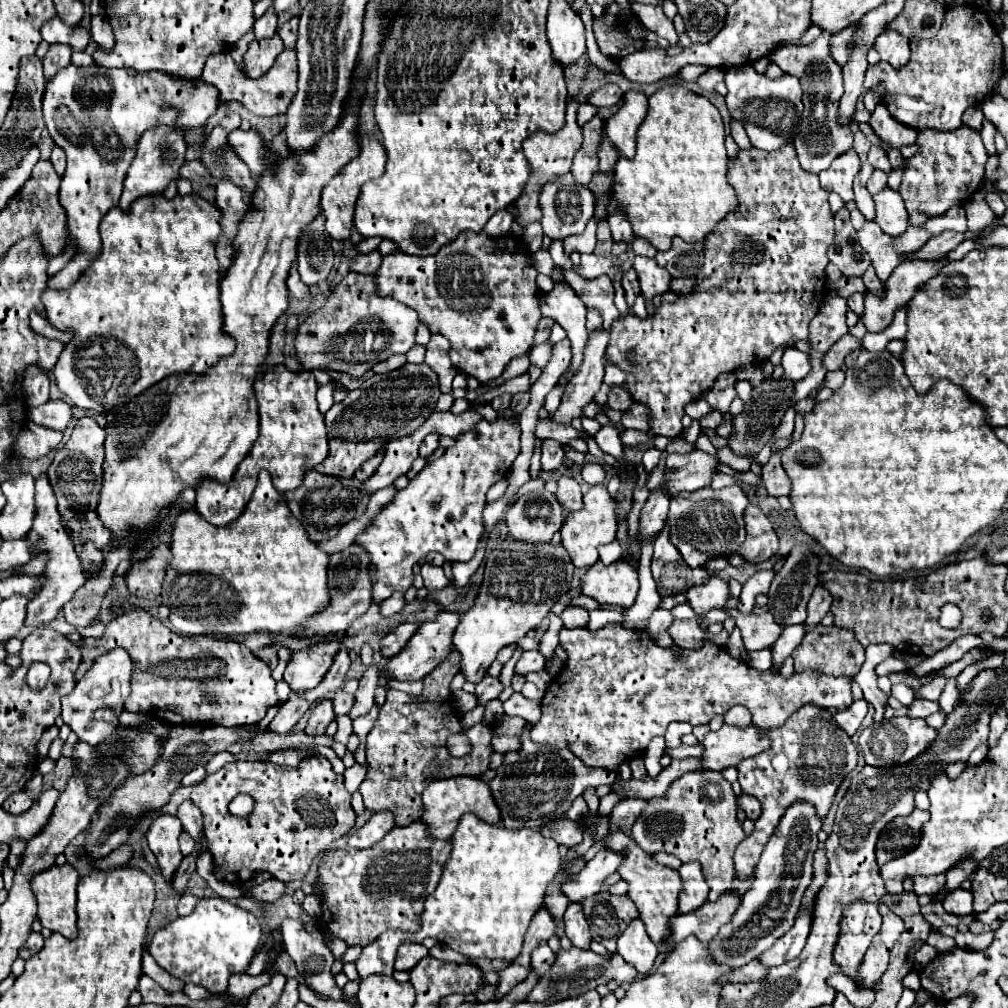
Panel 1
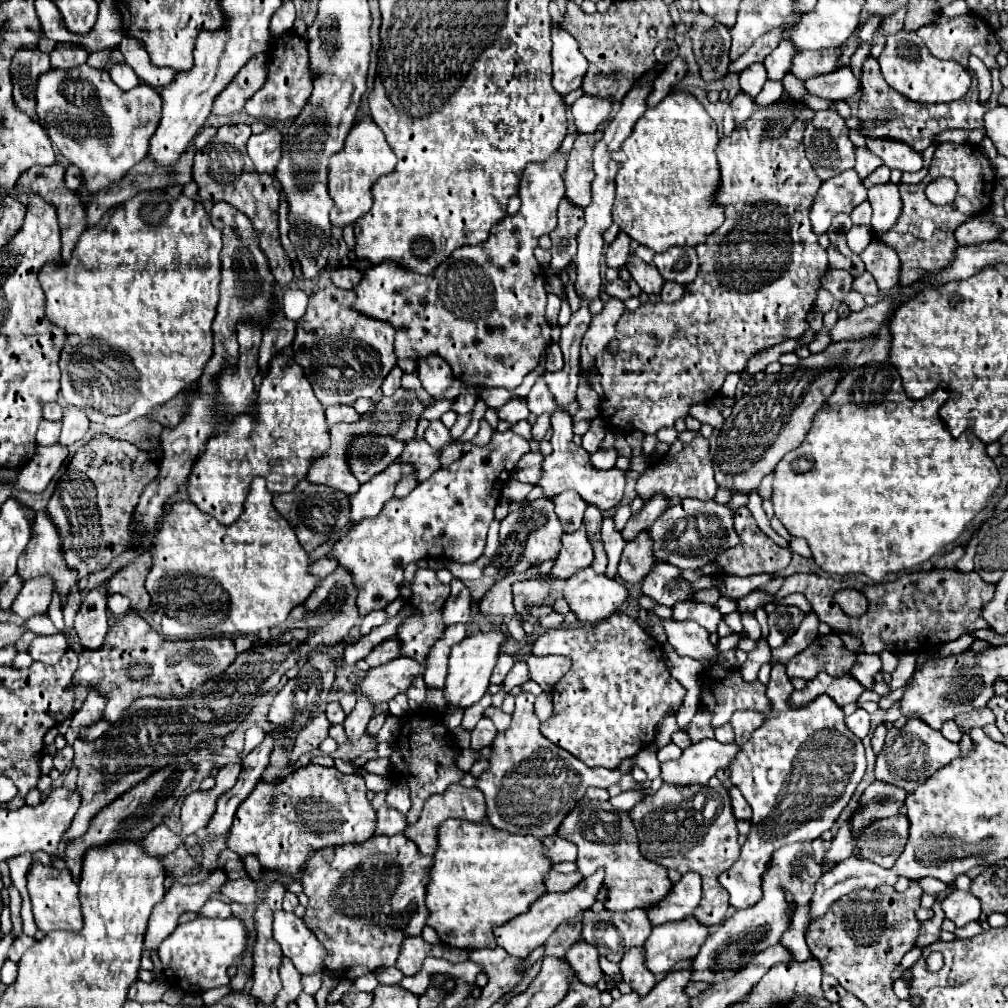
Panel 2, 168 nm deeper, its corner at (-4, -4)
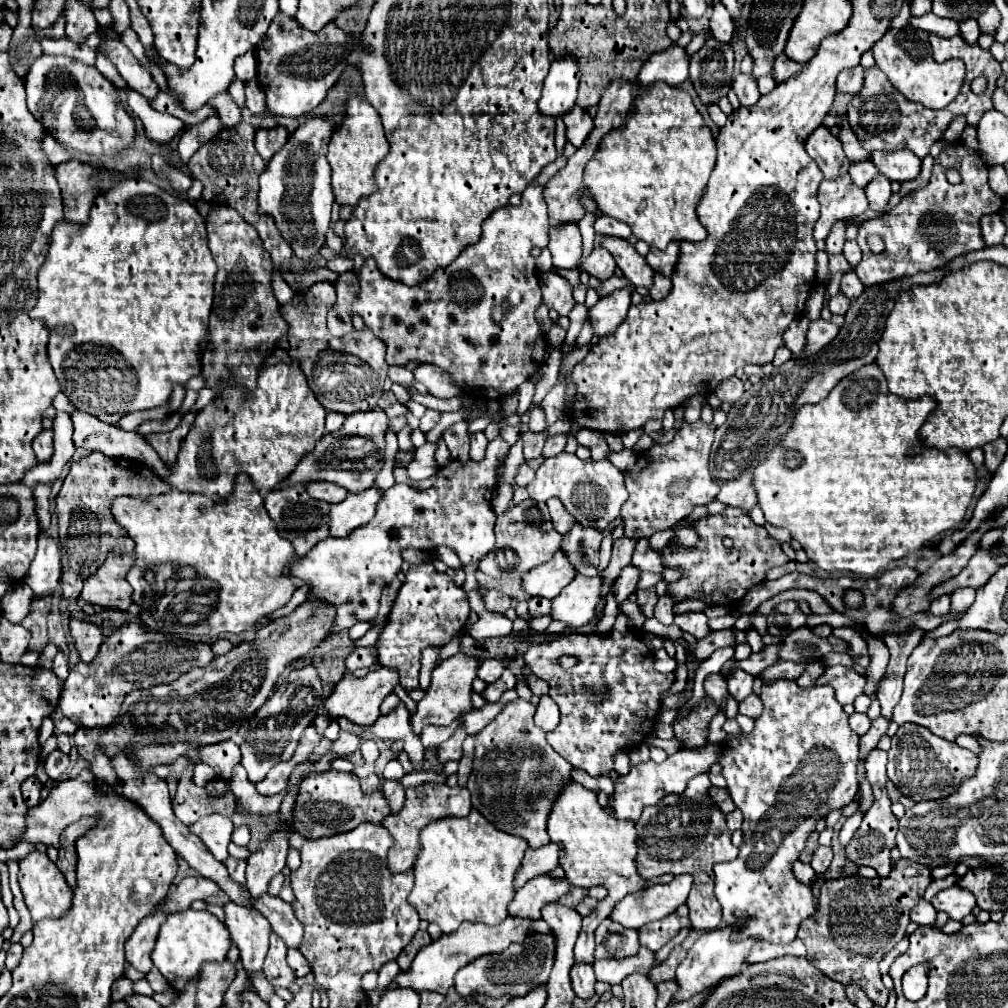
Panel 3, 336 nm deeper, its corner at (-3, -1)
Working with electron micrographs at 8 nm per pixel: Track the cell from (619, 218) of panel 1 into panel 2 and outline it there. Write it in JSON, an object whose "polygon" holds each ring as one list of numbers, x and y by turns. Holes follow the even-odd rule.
{"polygon":[[620,232,618,238,606,250,606,264,612,268,624,266,628,260,628,254,630,254,630,242,632,242,632,238,626,232]]}

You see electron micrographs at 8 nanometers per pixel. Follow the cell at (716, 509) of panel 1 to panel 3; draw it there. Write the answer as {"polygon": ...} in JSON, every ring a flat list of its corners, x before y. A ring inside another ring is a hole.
{"polygon":[[637,541,633,559,631,559,633,567,637,567,639,571,651,571,651,573,663,573,663,565,661,565,661,553,653,551,653,549,645,549,643,541]]}

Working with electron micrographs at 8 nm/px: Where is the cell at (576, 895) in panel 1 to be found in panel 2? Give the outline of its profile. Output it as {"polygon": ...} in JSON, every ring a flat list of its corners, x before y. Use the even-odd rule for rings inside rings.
{"polygon":[[600,868,596,870,592,876,580,880,572,890,568,892,548,892,546,896,542,896,542,900,536,900,528,912,524,912,522,916,516,916,514,920,510,920,510,924,504,924,502,928,494,928,494,936,498,936,498,944,510,952,512,956,518,958,526,958,534,948,542,946,548,936,566,920,576,918,578,914,582,914,584,910,588,910,594,902,596,902,596,894,602,886,606,872]]}

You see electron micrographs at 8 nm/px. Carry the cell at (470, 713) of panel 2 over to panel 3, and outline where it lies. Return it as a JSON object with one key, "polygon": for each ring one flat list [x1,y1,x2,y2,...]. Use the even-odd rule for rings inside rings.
{"polygon":[[459,727,459,729,449,737,447,743,443,743,443,745,437,747,437,759,441,761,441,765,447,763,447,761,451,761,451,759,453,759,453,761,459,761,459,759,461,759,461,745,463,745,465,737,467,737,465,729]]}

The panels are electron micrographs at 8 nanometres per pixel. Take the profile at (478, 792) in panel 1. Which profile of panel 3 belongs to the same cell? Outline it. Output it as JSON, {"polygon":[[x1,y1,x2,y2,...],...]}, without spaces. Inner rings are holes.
{"polygon":[[423,783,423,785,417,785,417,787,409,787,403,809,399,813,391,813,381,823,391,833,391,837,395,839,391,849,389,849,389,853,387,853,387,869,391,873,403,873,403,871,411,869,413,857,417,855,417,837,419,837,419,831,425,825,429,825,435,819,449,817,449,815,467,817,469,811,471,811,469,791,459,787,459,785,457,787,449,787,445,783]]}

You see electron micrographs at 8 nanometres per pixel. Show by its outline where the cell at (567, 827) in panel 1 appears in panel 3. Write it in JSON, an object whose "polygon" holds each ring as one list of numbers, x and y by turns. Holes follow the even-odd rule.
{"polygon":[[549,843,549,845,543,845,541,849,527,849,523,863,521,863,521,869,517,869,513,887,521,889,529,879,545,875,545,873,553,871,557,865,559,865,557,845]]}

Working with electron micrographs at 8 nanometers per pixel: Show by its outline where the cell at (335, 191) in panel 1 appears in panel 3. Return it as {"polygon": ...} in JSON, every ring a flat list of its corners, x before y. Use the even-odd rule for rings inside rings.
{"polygon":[[357,95,347,101,345,117,341,125,335,129,329,141,329,153,327,161,331,165,331,185,333,193,339,205,357,205,361,197,367,197,375,191,375,167,377,163,389,153,389,143,383,133,383,125,379,119,379,113,367,103,365,97]]}

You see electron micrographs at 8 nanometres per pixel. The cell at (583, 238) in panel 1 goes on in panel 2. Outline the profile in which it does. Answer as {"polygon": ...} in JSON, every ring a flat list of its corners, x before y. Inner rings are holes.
{"polygon":[[670,92,656,108,646,110,622,148,614,154,614,160,620,162,620,170,616,174,612,218,620,230,654,252,666,252,666,248,674,244,698,246,706,242,706,238,724,222,724,208,714,204,714,196,720,188,720,168,716,158,718,142,716,122,688,92]]}

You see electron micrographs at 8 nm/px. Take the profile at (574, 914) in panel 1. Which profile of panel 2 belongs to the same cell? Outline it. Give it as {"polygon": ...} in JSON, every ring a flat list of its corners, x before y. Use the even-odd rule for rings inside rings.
{"polygon":[[578,938,570,950,566,952,566,960,574,970,578,972,578,978,582,984,596,986,596,982,602,976,602,970,598,966,598,950,592,944,586,944,584,938]]}

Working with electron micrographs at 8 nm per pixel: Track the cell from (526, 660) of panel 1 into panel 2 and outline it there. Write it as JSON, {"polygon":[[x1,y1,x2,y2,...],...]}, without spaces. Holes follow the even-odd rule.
{"polygon":[[516,662,514,668,508,672,508,678,504,680,504,690,510,692,514,686,522,686,524,682,530,680,530,672,528,672,528,664,526,662]]}

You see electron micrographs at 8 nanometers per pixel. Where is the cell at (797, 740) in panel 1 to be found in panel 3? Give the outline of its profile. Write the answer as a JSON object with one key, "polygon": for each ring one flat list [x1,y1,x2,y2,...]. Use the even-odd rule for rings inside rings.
{"polygon":[[777,681,773,685,763,685,761,703,763,713,755,719,755,729,727,741,719,761,723,767,721,773,727,779,727,791,743,813,743,843,737,859,713,867,715,895,723,907,725,923,733,927,735,941,755,937,769,943,791,943,797,937,799,923,815,915,819,903,811,887,795,879,791,865,801,855,805,837,815,829,815,823,829,811,849,805,857,795,859,735,849,729,849,717,837,703,829,685,801,689,795,681],[769,813,777,813,777,817,769,817],[741,917,745,917,745,921,739,925]]}

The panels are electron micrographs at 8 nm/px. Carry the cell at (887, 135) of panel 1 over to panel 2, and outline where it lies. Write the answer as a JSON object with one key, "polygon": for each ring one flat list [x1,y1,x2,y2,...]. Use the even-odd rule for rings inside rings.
{"polygon":[[866,138,866,146,880,156,888,168,898,168,902,172,918,172,922,168,922,154,900,140]]}

